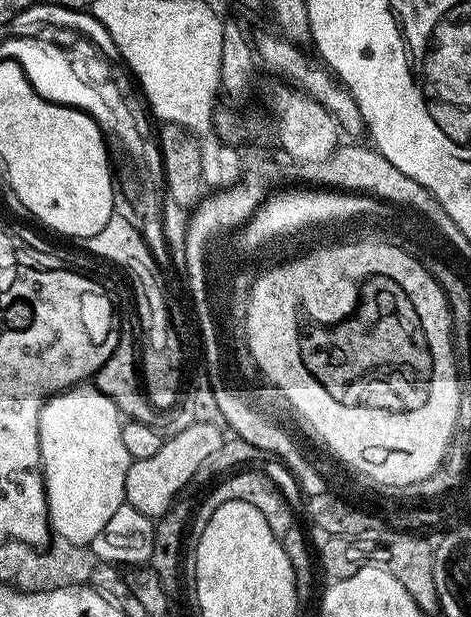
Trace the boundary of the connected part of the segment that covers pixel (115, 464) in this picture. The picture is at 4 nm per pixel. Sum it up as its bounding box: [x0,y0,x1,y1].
[39,387,131,546]

